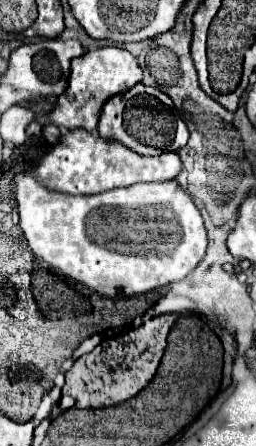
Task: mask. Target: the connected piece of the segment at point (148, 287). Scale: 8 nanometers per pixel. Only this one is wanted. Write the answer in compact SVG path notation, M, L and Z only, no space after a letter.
M20 173L16 175L16 199L20 227L32 253L62 275L108 297L138 295L182 281L206 253L208 239L202 215L178 181L136 183L98 195L68 195L44 187L32 173Z

